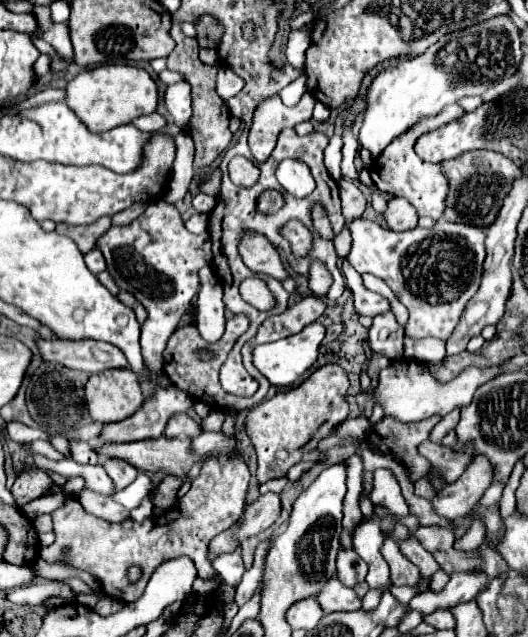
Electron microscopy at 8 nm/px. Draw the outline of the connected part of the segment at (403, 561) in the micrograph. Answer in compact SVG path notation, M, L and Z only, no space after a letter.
M385 538L381 554L391 568L391 580L395 586L413 586L413 588L417 586L417 580L421 580L421 574L417 572L417 566L401 554L397 542L393 542L391 538Z

